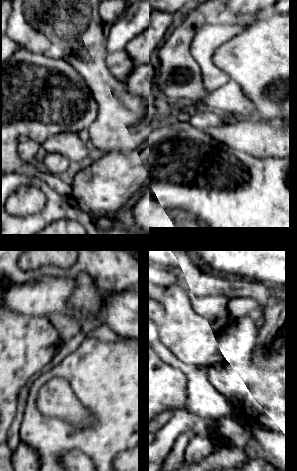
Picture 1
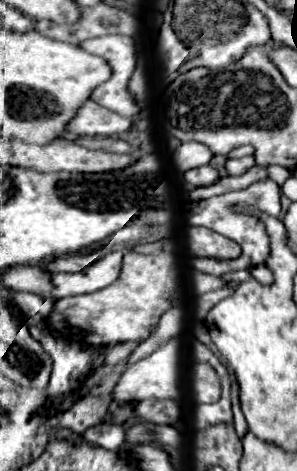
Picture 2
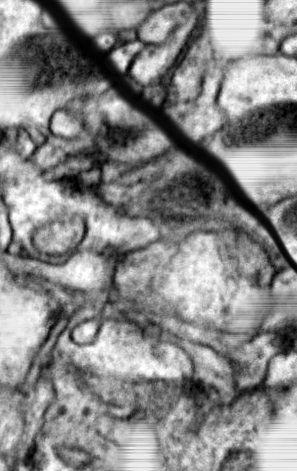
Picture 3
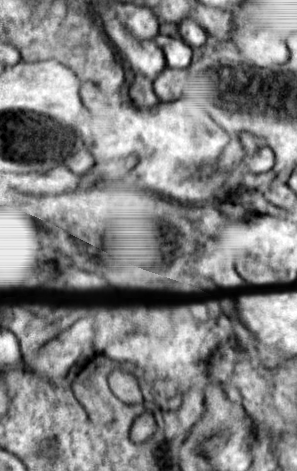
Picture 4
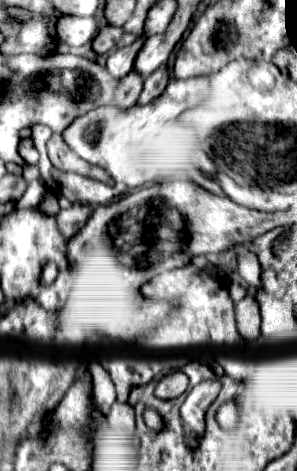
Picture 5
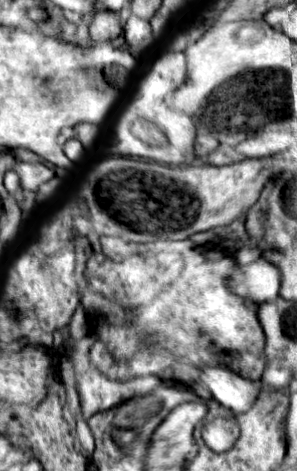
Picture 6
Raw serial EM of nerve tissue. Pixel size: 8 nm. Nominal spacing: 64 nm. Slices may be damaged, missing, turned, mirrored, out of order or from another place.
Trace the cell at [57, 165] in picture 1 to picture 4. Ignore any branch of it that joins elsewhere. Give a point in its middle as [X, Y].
[279, 195]

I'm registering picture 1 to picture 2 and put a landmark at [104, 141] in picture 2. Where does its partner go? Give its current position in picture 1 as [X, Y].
[217, 117]

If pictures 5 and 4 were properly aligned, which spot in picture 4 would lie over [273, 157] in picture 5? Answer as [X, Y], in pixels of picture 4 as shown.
[28, 137]

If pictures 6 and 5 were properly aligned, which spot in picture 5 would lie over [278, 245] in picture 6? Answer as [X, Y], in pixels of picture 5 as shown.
[262, 281]

